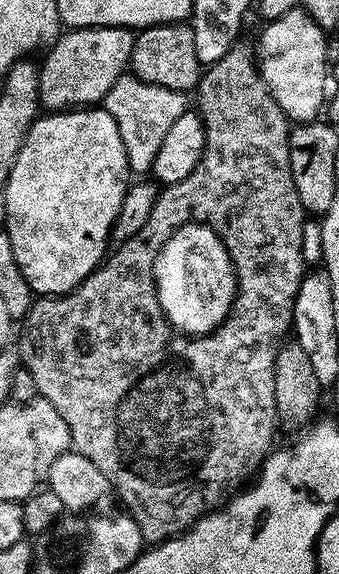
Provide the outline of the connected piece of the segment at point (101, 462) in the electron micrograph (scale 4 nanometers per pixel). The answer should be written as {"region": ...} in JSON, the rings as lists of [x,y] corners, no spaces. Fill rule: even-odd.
{"region":[[[239,42],[220,58],[220,62],[209,65],[203,71],[196,89],[198,105],[196,111],[204,122],[206,137],[204,150],[196,170],[175,184],[167,184],[159,191],[156,202],[152,206],[152,214],[148,214],[148,222],[132,234],[132,238],[121,241],[118,249],[111,251],[99,264],[97,270],[83,284],[66,292],[62,296],[44,296],[35,299],[29,314],[20,324],[22,344],[20,343],[21,363],[30,371],[38,387],[41,399],[52,402],[56,406],[60,418],[68,422],[70,442],[73,451],[84,458],[96,462],[100,474],[108,478],[111,489],[127,504],[129,515],[134,517],[136,526],[140,526],[140,534],[147,545],[153,546],[179,536],[187,528],[193,526],[201,516],[222,507],[231,496],[235,495],[251,478],[257,476],[267,456],[275,447],[274,428],[276,429],[276,413],[274,410],[274,363],[280,342],[287,339],[294,323],[294,303],[296,294],[302,285],[304,269],[302,269],[302,216],[304,209],[296,194],[296,182],[292,178],[290,165],[290,130],[291,121],[287,120],[284,110],[272,98],[268,86],[258,72],[256,48],[253,43]],[[185,224],[207,224],[224,242],[228,254],[234,263],[234,273],[238,279],[238,293],[234,296],[234,305],[226,320],[215,332],[204,336],[190,336],[171,327],[162,312],[154,285],[154,263],[161,248],[178,228]]]}

